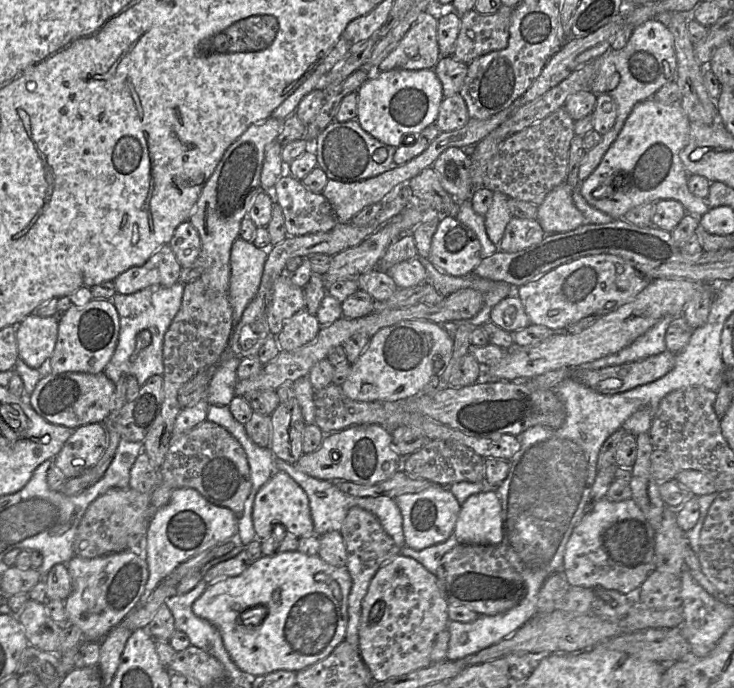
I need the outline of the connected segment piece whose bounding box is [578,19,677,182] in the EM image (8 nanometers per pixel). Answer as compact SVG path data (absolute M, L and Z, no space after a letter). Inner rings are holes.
M649 19L636 26L624 48L609 49L588 63L593 63L594 66L591 92L596 95L605 93L611 96L617 105L617 117L614 126L602 135L600 142L589 151L585 151L578 173L580 182L597 168L604 154L617 138L633 107L637 103L653 97L663 85L676 81L677 77L673 35L668 27L656 19Z

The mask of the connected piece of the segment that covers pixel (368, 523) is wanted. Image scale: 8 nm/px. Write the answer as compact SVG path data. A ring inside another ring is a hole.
M352 507L348 511L340 532L346 546L346 567L352 580L352 586L348 596L348 624L345 640L359 648L359 624L362 601L377 570L384 563L399 555L401 548L387 534L376 516L360 507Z

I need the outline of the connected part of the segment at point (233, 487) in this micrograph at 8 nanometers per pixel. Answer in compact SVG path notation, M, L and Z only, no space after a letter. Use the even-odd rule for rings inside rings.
M208 420L182 434L172 435L159 475L172 489L195 489L210 503L226 507L235 514L243 511L252 487L242 446L225 428Z

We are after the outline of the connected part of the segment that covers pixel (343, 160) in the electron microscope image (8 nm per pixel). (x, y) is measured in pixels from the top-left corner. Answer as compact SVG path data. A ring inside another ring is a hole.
M358 120L346 122L331 122L315 140L309 140L309 150L317 157L317 167L321 168L331 180L340 182L358 182L382 174L396 165L393 156L396 147L385 144L367 133ZM384 148L387 151L386 160L377 163L373 159L374 152Z

